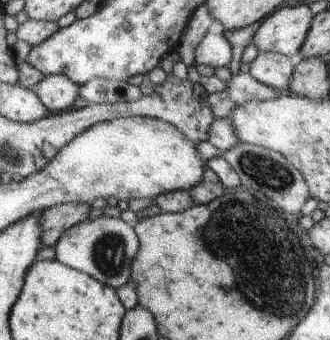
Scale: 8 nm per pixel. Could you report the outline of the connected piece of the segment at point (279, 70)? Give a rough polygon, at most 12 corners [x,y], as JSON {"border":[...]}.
{"border":[[259,52],[249,74],[286,91],[295,61],[274,52]]}

